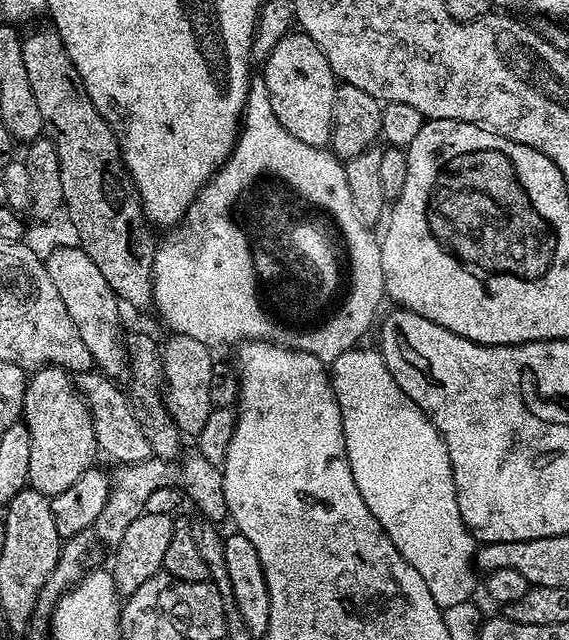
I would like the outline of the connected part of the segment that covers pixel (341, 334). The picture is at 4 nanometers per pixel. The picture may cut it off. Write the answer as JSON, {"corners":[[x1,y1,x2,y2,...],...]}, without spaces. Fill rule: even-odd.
{"corners":[[254,77,249,83,243,121,229,159,189,203,178,234,163,242,157,251,152,309,157,309,172,333,191,336,191,340,199,340,199,344,210,348,228,342,271,340,277,335,272,317,261,311,257,299,259,284,249,274,245,241,227,217,229,201,236,195,239,184,259,173,285,174,289,182,305,186,305,194,317,198,321,206,337,206,337,218,341,218,341,226,349,234,349,246,353,246,353,298,341,310,341,318,329,322,329,330,305,338,303,352,331,364,331,381,343,420,351,476,355,476,355,488,359,488,363,504,373,506,381,502,379,524,411,568,422,572,471,570,475,564,475,539,463,524,463,516,459,516,451,456,443,436,399,388,380,351,351,349,372,326,374,329,377,309,387,298,381,243,368,225,364,230,362,226,349,226,356,208,351,204,342,159,328,149,295,140,279,124,264,77]]}

